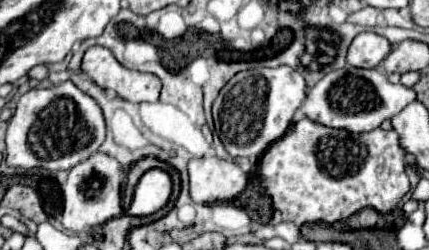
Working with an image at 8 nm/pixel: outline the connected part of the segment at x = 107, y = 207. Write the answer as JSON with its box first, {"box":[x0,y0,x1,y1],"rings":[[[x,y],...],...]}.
{"box":[61,152,127,232],"rings":[[[97,152],[95,156],[89,156],[85,162],[77,164],[75,168],[71,168],[67,184],[63,188],[63,218],[61,224],[67,230],[73,232],[81,232],[81,230],[91,230],[97,226],[103,226],[107,220],[121,216],[123,208],[121,208],[121,186],[125,184],[127,174],[121,168],[121,164],[107,156]]]}

